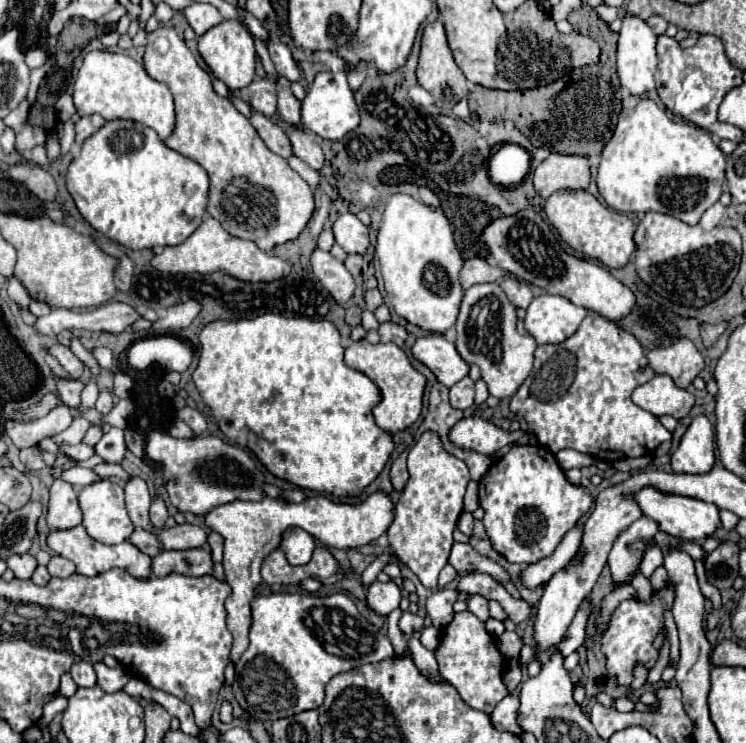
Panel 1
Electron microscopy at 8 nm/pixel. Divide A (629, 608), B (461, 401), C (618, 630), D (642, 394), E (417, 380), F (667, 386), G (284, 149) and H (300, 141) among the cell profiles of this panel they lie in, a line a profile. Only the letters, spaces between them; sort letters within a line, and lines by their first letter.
A C
B
D F
E
G
H

